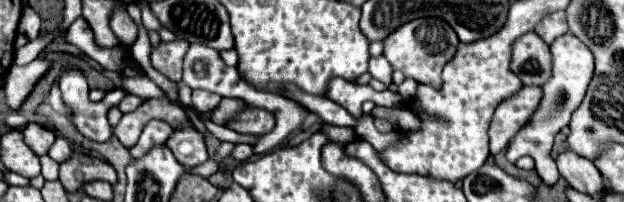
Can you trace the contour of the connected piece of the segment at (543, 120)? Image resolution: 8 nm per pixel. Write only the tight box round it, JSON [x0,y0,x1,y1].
[506,34,594,186]

